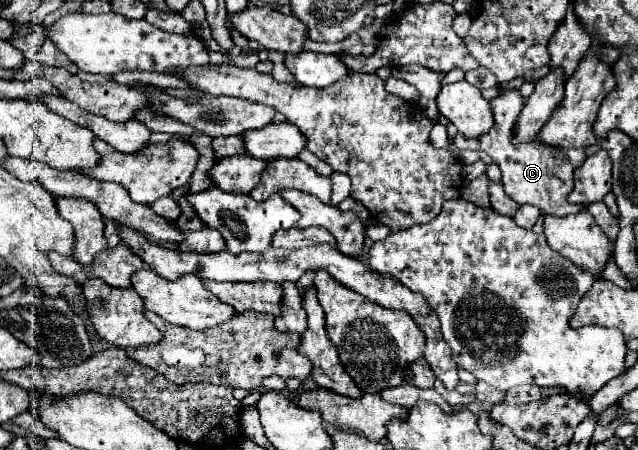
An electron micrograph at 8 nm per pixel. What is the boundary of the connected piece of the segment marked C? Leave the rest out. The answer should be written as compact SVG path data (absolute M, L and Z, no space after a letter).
M516 89L512 91L502 91L500 97L492 99L492 111L494 111L494 127L490 133L486 133L480 139L480 149L492 157L492 161L500 167L502 171L502 185L506 195L510 195L518 205L534 205L538 207L544 215L570 215L570 213L580 213L586 209L586 205L572 205L568 203L568 195L572 191L572 173L570 165L566 161L556 159L552 149L542 149L538 145L538 139L534 145L512 145L512 127L518 119L518 113L524 105L524 99Z

